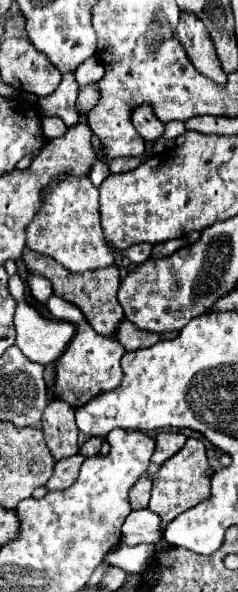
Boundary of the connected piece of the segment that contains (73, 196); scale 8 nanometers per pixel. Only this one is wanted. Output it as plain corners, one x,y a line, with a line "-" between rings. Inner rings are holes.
66,177
58,185
52,185
44,193
42,209
28,225
28,243
30,251
38,251
40,255
48,255
68,271
96,271
108,265
114,265
114,253
106,245
100,227
100,211
98,211
98,189
86,177

